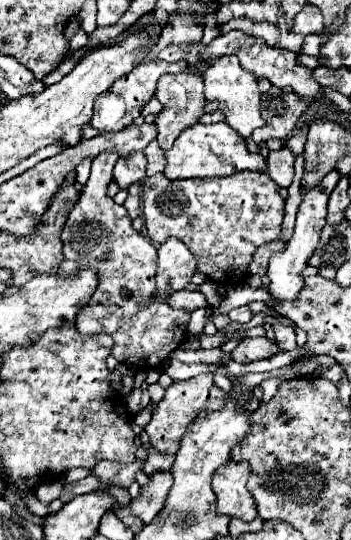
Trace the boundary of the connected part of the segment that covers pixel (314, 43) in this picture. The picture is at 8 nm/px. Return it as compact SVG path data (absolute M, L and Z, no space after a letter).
M309 36L309 38L305 38L305 42L303 42L303 54L317 56L319 48L321 48L321 36Z

